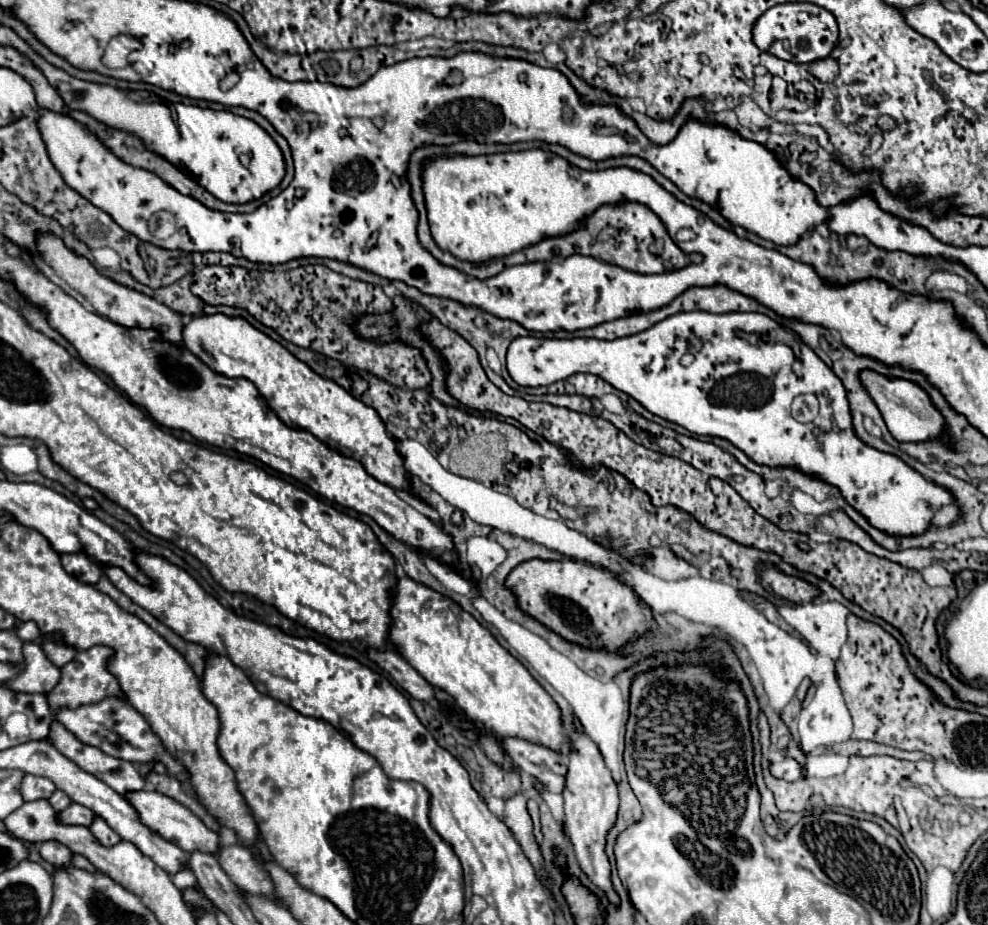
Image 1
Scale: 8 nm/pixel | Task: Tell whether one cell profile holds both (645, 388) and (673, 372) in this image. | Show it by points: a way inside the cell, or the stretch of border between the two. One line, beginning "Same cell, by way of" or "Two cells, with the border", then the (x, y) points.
Same cell, by way of (659, 380)

